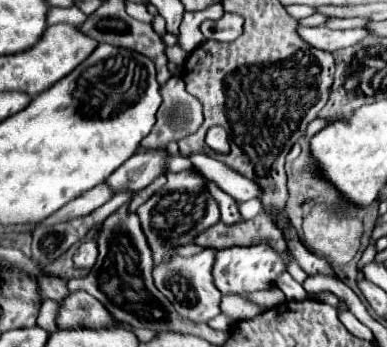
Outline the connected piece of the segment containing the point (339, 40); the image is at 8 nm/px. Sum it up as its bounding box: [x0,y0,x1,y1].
[299,27,369,51]

